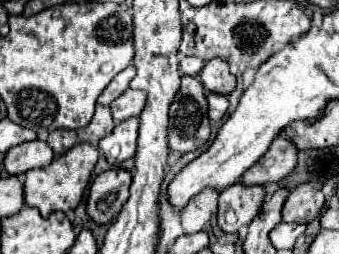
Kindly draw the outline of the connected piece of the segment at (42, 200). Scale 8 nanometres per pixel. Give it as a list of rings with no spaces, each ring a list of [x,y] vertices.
[[[80,143],[76,147],[72,147],[70,151],[66,151],[64,155],[56,157],[48,167],[40,167],[40,169],[30,169],[26,173],[26,183],[24,183],[24,201],[30,207],[36,207],[40,211],[42,217],[54,213],[54,211],[70,211],[76,209],[76,205],[80,203],[84,189],[88,187],[92,169],[98,161],[98,151],[94,145],[90,143]]]

